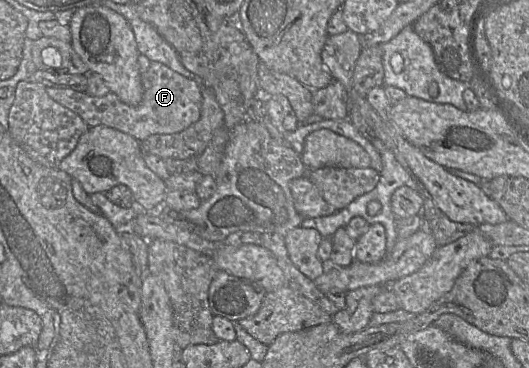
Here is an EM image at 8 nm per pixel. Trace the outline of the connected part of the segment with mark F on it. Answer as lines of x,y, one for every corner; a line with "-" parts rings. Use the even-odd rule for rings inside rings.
151,61
149,69
141,74
143,98
137,106
123,103
113,92
96,97
71,88
45,87
45,90
57,103
78,114
89,127
105,125
142,142
155,134
179,133
199,120
203,83
198,79
186,78
160,62

